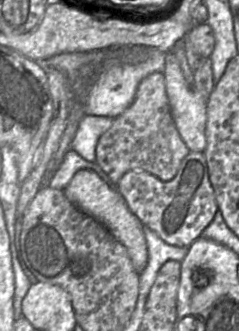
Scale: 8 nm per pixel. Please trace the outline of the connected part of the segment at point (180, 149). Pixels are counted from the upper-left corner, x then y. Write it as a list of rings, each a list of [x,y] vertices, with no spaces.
[[[153,72],[143,78],[137,87],[133,102],[121,115],[114,118],[111,127],[100,136],[97,142],[96,163],[116,185],[129,170],[144,170],[162,181],[169,181],[175,177],[182,160],[190,151],[174,123],[165,82],[162,72]]]

